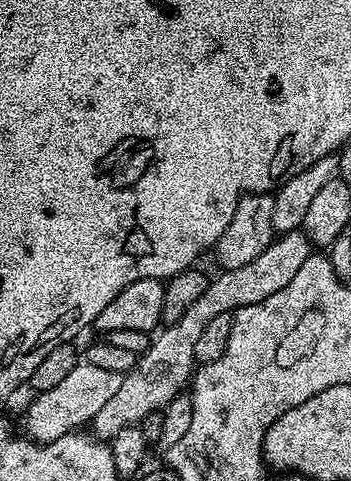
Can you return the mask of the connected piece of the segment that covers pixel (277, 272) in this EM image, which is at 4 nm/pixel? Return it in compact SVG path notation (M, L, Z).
M293 230L287 234L279 234L256 260L244 264L244 268L232 268L218 272L206 283L204 292L180 320L163 325L151 337L150 347L143 354L137 355L133 368L122 375L120 388L104 403L104 408L96 412L92 423L94 437L113 440L124 428L137 426L152 412L165 411L172 399L179 397L189 387L196 369L194 353L196 339L204 332L208 320L217 314L230 314L244 308L248 304L260 304L260 300L268 300L272 292L280 292L292 281L292 276L300 272L304 260L308 260L312 247L302 230Z

